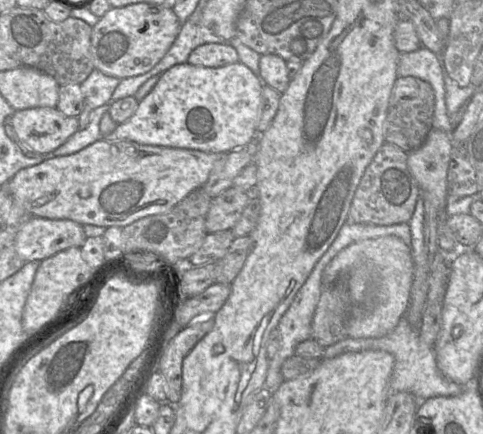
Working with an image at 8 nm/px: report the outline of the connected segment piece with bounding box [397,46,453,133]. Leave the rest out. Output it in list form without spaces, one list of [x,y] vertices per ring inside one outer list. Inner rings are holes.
[[[422,46],[413,52],[400,53],[397,63],[397,76],[420,78],[432,86],[435,95],[433,126],[451,133],[453,126],[446,108],[441,56]]]

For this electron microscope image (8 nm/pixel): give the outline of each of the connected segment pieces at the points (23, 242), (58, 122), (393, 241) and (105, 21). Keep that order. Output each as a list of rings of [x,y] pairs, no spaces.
[[[31,217],[17,232],[14,247],[24,262],[42,261],[68,248],[80,248],[85,239],[77,222]]]
[[[37,107],[18,110],[13,113],[12,127],[23,151],[34,155],[52,153],[79,130],[76,117],[62,114],[56,107]]]
[[[395,235],[352,243],[328,263],[323,273],[323,287],[343,283],[348,290],[351,302],[348,337],[379,338],[397,326],[409,305],[414,269],[411,247]]]
[[[149,3],[111,7],[92,27],[91,54],[95,69],[120,80],[150,71],[165,56],[181,29],[172,8]]]

